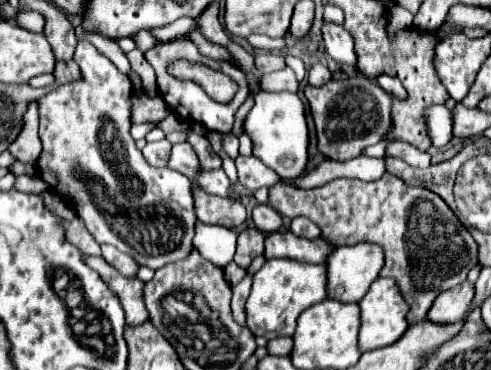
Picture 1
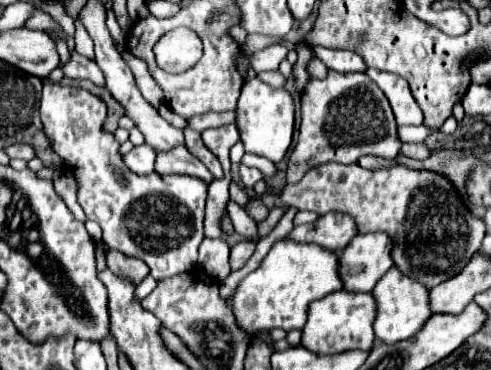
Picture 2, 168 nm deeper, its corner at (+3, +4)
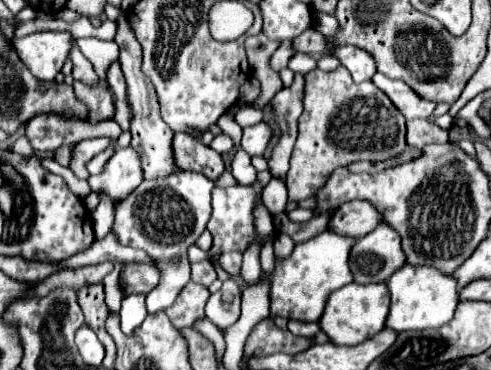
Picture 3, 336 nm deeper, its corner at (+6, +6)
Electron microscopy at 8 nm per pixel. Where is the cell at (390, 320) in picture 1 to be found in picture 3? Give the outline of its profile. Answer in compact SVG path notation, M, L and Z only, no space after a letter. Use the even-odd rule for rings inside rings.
M407 264L401 272L395 272L387 280L391 292L391 310L387 326L405 332L405 330L425 330L425 328L439 328L447 324L459 304L457 296L457 280L451 274L443 274L433 266L411 266Z

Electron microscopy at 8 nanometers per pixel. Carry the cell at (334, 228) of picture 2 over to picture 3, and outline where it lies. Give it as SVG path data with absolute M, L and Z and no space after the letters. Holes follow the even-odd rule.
M351 200L351 202L345 202L333 214L329 222L329 230L343 234L343 236L363 238L365 234L373 232L381 222L383 222L383 216L371 202Z

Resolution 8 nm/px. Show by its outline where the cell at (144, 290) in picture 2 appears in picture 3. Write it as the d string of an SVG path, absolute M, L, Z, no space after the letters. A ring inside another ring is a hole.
M129 294L123 298L123 306L121 306L121 330L127 334L133 334L133 330L137 326L141 326L141 322L145 320L147 310L145 310L145 296L137 296L137 294Z

